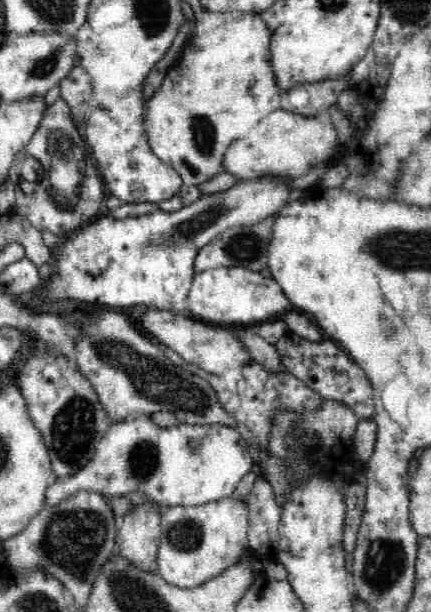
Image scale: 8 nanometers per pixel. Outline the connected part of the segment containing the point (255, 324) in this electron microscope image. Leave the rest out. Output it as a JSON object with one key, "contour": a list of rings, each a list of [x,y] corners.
{"contour":[[[147,310],[135,322],[140,330],[162,346],[167,346],[180,354],[188,363],[196,364],[201,369],[219,374],[229,370],[239,370],[241,365],[248,363],[252,357],[245,350],[243,343],[236,338],[237,331],[249,330],[261,336],[270,344],[277,343],[281,336],[289,334],[284,322],[285,313],[271,316],[267,320],[253,320],[253,322],[219,322],[217,328],[213,328],[208,323],[194,320],[192,317],[176,313],[170,310]]]}

